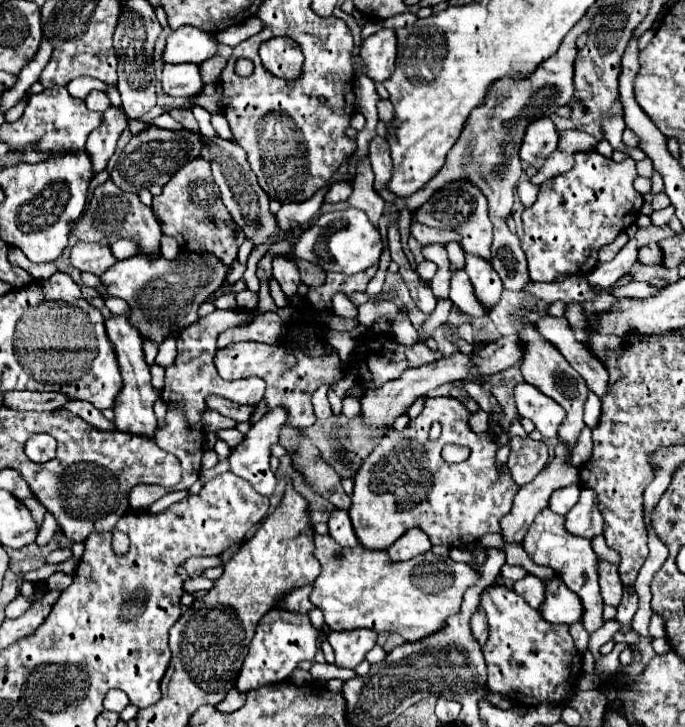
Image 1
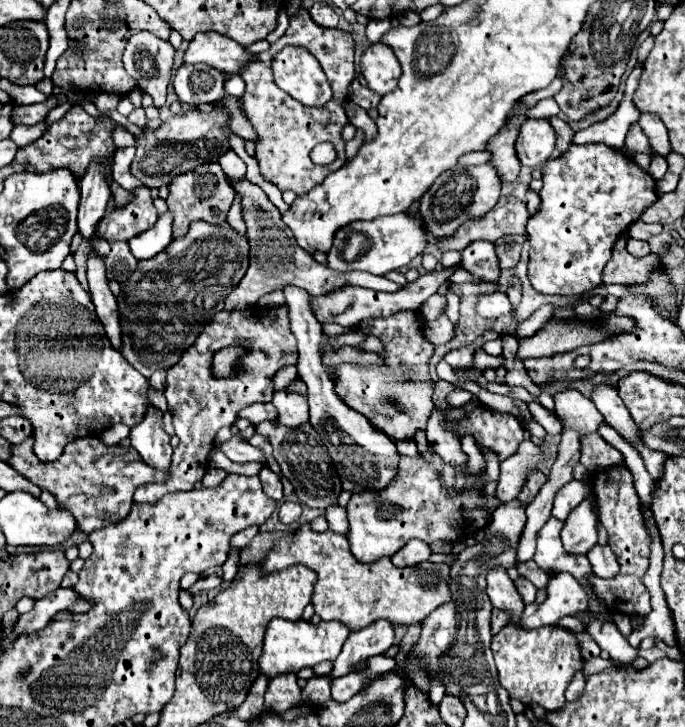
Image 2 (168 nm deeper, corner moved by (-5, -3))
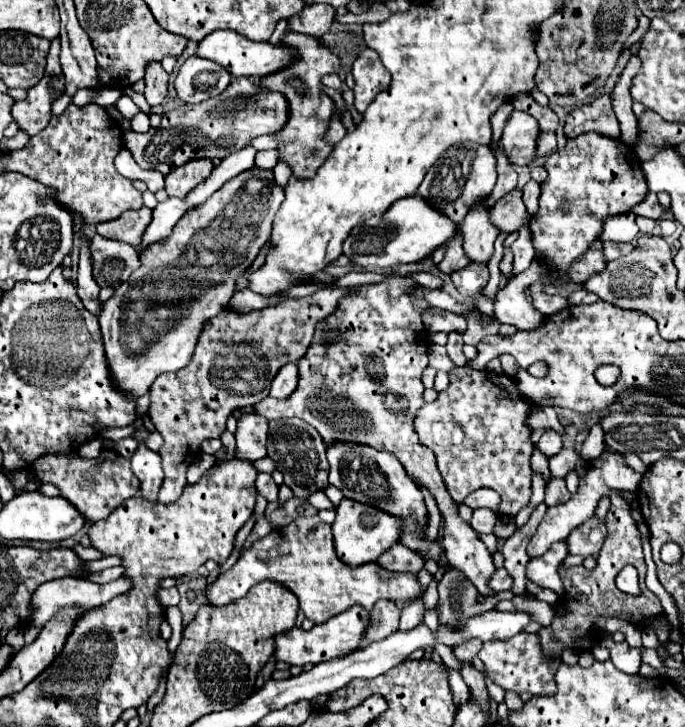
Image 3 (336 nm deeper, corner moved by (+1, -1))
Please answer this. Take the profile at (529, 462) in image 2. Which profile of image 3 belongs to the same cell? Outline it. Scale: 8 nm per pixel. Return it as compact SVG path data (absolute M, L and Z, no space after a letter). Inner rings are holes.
M481 488L477 492L471 492L465 500L463 500L465 506L469 506L471 510L477 510L477 508L491 508L493 512L497 512L497 506L499 506L499 496L495 490L489 490L489 488Z

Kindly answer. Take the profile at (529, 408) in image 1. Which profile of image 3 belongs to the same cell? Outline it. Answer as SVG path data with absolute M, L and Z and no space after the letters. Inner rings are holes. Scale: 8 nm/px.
M549 430L549 432L545 432L545 434L539 438L539 442L537 442L535 448L537 448L541 454L545 454L545 458L551 458L551 456L559 454L559 450L563 448L561 436L559 436L557 432Z

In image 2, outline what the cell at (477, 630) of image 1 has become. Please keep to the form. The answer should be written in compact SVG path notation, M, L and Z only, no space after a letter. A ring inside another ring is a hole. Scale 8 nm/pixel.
M491 610L491 634L495 636L505 624L509 622L509 616L507 616L507 612L499 612L499 610Z

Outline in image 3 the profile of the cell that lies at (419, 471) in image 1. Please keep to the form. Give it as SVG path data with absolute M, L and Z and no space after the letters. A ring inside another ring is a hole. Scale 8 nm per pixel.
M343 498L341 504L337 506L337 518L331 524L331 528L333 528L335 552L341 558L341 562L349 566L361 566L367 562L375 562L385 550L397 544L397 538L401 534L399 518L393 518L387 512L381 512L373 506L363 506L361 502L353 502L347 498Z

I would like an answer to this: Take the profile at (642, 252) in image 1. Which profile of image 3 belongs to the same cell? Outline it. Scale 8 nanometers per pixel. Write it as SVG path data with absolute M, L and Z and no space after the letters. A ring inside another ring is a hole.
M603 242L603 254L605 254L605 260L607 260L607 262L617 260L619 256L629 254L631 250L633 250L631 244L621 244L621 242Z

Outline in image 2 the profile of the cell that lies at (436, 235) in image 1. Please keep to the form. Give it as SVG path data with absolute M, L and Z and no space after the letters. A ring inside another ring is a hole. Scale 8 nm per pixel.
M503 196L495 204L495 208L475 220L467 220L463 226L459 226L451 236L439 238L437 246L441 252L447 250L463 250L475 240L487 240L495 242L501 236L507 234L525 234L525 224L529 220L529 212L525 208L525 202L517 200L515 196Z

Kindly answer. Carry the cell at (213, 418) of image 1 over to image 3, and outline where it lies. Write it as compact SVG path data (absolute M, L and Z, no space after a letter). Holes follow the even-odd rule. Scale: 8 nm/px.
M243 414L235 432L236 458L261 460L267 456L265 442L268 440L269 422L259 414Z

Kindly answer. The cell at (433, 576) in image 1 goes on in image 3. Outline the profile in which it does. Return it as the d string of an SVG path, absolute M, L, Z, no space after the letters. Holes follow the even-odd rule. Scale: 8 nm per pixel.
M299 516L289 526L273 530L265 538L253 542L251 548L243 550L233 568L229 568L213 584L203 588L203 594L211 606L221 608L243 598L251 586L265 580L277 582L291 590L299 598L299 606L305 616L315 624L321 624L349 610L353 604L361 604L367 612L371 612L373 604L379 598L405 602L421 596L421 586L417 582L417 576L413 574L389 572L375 562L363 566L343 564L333 548L331 526L325 524L319 516Z

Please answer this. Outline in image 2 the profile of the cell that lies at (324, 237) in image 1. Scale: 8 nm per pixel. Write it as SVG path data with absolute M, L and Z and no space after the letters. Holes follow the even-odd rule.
M397 214L381 216L379 220L355 220L355 224L347 224L339 228L339 232L335 232L331 252L327 252L327 268L335 272L363 270L369 274L387 274L391 270L407 266L417 254L423 252L423 248L425 228L419 216Z

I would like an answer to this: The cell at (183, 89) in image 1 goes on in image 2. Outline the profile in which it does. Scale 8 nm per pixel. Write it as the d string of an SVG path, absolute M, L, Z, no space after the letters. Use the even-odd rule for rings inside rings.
M183 64L175 72L173 88L181 102L199 106L199 104L217 102L225 94L223 82L225 82L225 76L211 66Z

